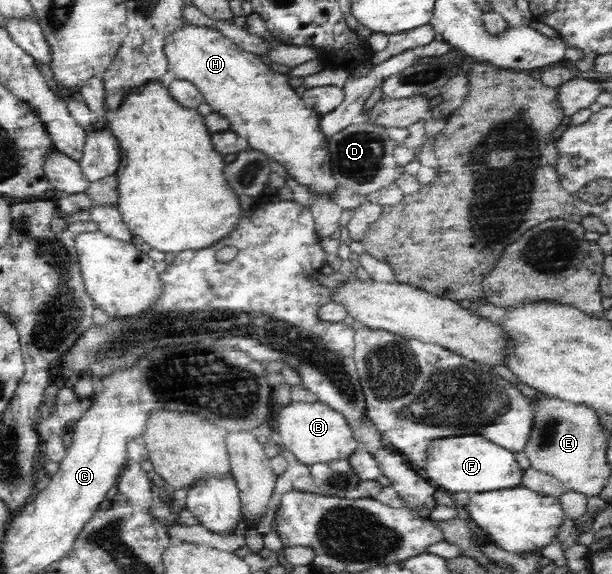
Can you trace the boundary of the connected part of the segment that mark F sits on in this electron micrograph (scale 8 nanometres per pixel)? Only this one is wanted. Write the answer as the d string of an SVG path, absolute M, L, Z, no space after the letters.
M476 433L431 439L426 446L425 474L429 483L451 495L457 492L487 492L511 488L521 482L522 468L514 453Z

